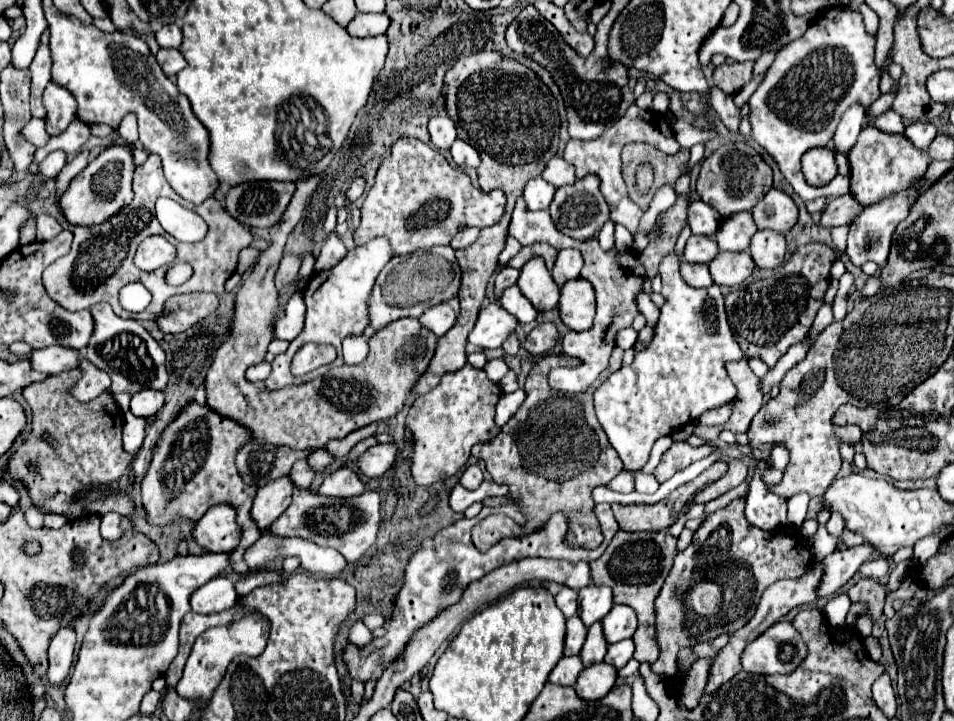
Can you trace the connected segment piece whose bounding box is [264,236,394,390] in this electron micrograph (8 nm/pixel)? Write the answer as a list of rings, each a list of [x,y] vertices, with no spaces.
[[[382,236],[382,238],[370,240],[364,246],[352,248],[334,268],[316,272],[308,280],[306,288],[302,290],[302,296],[304,296],[304,302],[306,302],[304,330],[300,332],[300,336],[296,336],[296,340],[290,342],[290,348],[284,354],[280,354],[280,356],[274,358],[272,372],[264,380],[264,384],[266,384],[268,390],[276,390],[276,388],[284,388],[284,386],[294,384],[294,376],[290,372],[290,362],[292,362],[296,350],[302,344],[306,344],[306,342],[330,342],[330,344],[334,342],[334,348],[338,350],[338,358],[330,365],[322,366],[322,368],[310,372],[310,380],[318,378],[318,376],[324,376],[331,368],[344,364],[344,360],[342,360],[342,340],[348,334],[362,334],[364,328],[368,326],[368,322],[370,322],[368,320],[368,302],[370,302],[370,294],[372,294],[374,282],[376,282],[380,270],[392,258],[394,258],[392,246],[388,244],[388,238]]]

